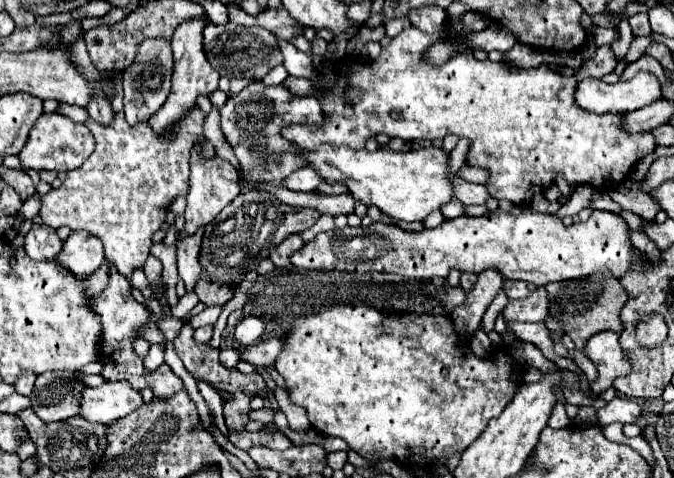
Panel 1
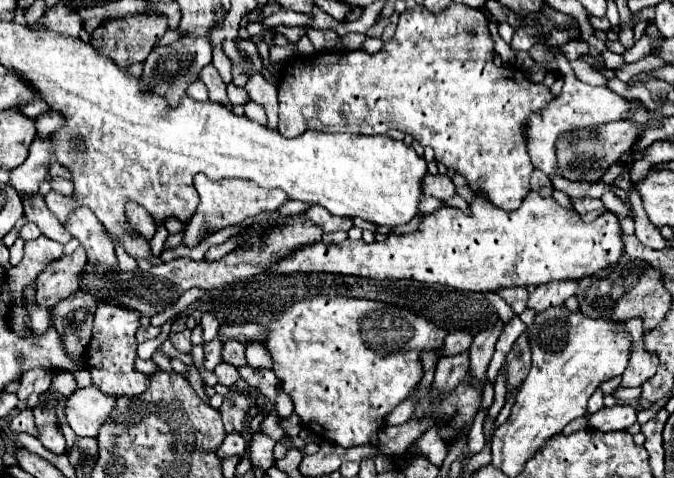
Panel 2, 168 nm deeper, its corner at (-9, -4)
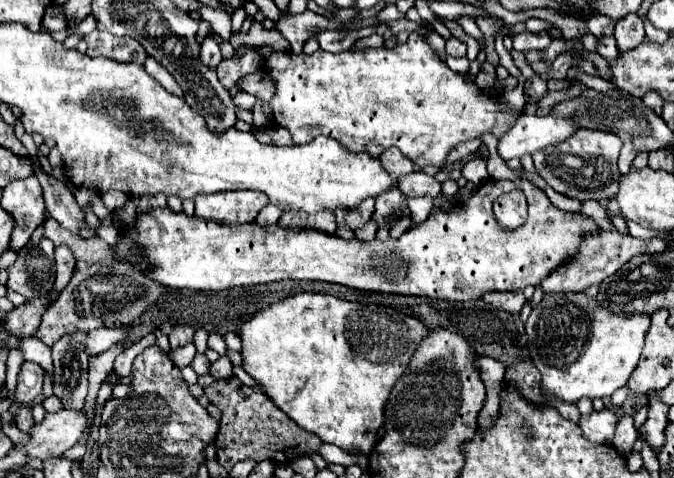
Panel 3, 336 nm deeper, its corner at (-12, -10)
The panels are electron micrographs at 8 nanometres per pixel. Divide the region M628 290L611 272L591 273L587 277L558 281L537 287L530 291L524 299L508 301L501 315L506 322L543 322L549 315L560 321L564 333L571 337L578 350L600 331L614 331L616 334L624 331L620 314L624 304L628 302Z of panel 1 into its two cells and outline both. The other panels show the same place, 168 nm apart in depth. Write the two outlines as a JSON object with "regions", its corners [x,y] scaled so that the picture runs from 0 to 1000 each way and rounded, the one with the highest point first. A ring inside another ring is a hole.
{"regions":[[[[907,569],[877,571],[871,579],[828,588],[810,594],[818,632],[815,659],[831,672],[837,697],[847,705],[858,732],[869,722],[871,713],[890,692],[911,692],[914,699],[926,692],[920,657],[926,636],[932,632],[932,607]]],[[[803,598],[777,626],[755,628],[743,659],[751,674],[806,674],[815,661],[816,638],[813,607]]]]}

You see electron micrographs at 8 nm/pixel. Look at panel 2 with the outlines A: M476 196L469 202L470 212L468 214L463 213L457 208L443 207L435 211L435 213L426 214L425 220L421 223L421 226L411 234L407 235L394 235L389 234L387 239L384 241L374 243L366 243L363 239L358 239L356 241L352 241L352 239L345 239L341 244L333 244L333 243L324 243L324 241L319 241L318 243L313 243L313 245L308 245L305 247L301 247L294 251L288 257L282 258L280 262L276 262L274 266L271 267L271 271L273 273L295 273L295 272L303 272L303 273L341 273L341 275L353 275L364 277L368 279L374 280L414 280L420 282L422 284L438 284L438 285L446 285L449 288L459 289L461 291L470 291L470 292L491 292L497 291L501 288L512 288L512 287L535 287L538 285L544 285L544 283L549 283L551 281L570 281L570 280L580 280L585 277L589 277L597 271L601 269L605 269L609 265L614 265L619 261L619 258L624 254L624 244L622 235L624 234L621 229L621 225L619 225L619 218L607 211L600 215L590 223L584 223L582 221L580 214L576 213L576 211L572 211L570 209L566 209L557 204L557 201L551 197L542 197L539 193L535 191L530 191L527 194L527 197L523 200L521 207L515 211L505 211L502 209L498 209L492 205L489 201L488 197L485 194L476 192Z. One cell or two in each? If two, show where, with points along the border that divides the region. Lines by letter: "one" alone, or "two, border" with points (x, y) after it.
A: one

